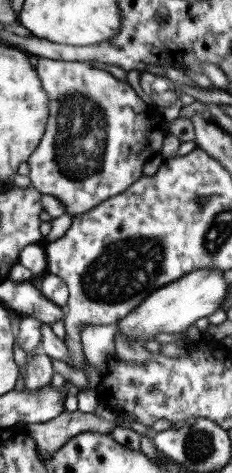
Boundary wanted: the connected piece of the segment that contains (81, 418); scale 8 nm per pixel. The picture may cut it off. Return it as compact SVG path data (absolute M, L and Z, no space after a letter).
M63 410L58 416L43 423L27 423L24 425L28 435L34 439L40 457L48 457L62 446L68 438L80 432L98 432L109 434L114 425L113 420L104 420L94 413L83 413L78 410L69 412Z

